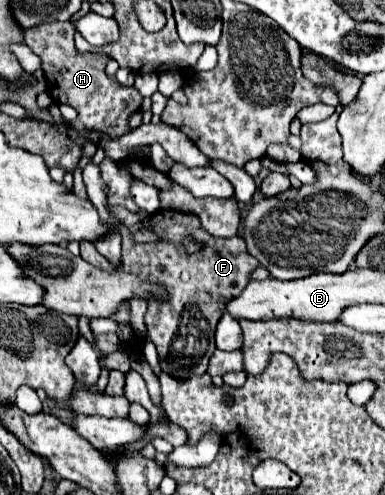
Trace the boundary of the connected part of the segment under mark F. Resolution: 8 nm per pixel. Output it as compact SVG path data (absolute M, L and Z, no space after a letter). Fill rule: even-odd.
M158 211L152 215L152 221L156 233L160 233L164 241L156 241L152 245L132 245L128 237L122 237L122 271L148 281L162 281L170 293L168 305L156 305L156 301L152 301L146 313L148 337L158 349L160 369L176 379L204 375L216 349L216 323L224 315L226 303L240 295L248 285L250 271L258 267L258 261L244 253L242 237L214 239L202 229L198 217L176 211ZM188 235L208 245L200 253L186 255L184 249L180 249L180 241L184 241Z

